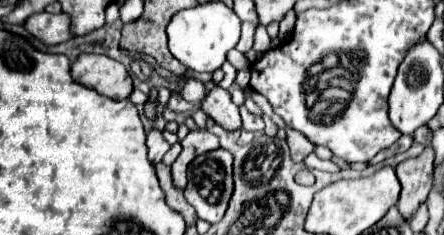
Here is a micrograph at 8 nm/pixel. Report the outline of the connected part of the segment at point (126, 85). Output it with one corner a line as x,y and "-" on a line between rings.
81,54
71,64
71,76
81,86
111,100
125,100
133,90
133,80
125,66
101,54

